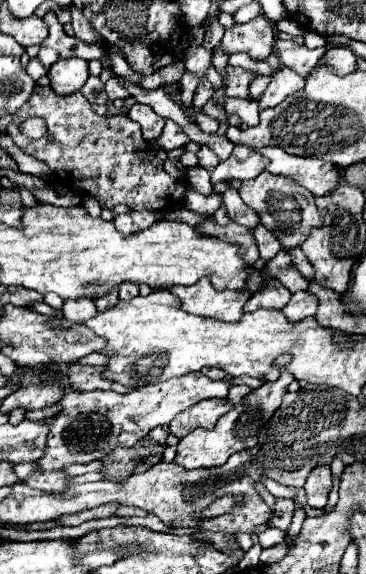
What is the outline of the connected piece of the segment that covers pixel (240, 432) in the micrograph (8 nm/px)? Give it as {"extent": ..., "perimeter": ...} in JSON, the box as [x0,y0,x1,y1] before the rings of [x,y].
{"extent":[173,370,293,470],"perimeter":[[[281,370],[279,380],[265,382],[265,386],[247,394],[241,404],[237,404],[233,410],[229,410],[225,416],[221,416],[217,420],[217,424],[211,432],[205,430],[205,428],[197,428],[197,430],[189,432],[185,438],[179,440],[177,456],[175,456],[173,462],[183,466],[185,470],[211,468],[211,466],[225,464],[231,454],[235,454],[239,450],[249,450],[251,446],[255,446],[257,440],[253,440],[253,436],[259,434],[259,430],[267,424],[267,420],[273,416],[273,412],[281,406],[281,398],[287,392],[289,382],[293,382],[293,376],[287,370]]]}

